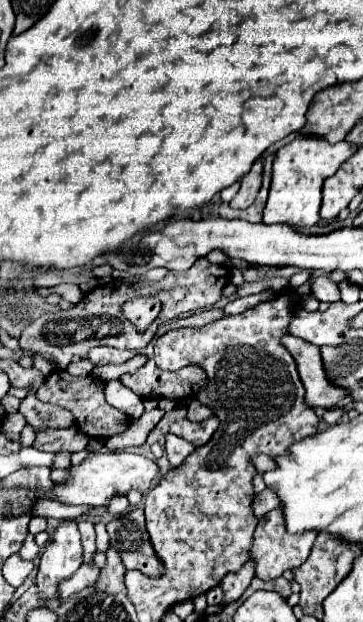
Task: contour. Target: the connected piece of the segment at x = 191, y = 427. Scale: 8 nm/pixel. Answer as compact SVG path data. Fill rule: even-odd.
M215 416L203 420L203 422L189 422L189 420L179 420L179 422L173 422L171 424L171 432L193 442L195 446L203 446L209 442L209 438L213 436L213 432L217 430L219 426L219 420Z

